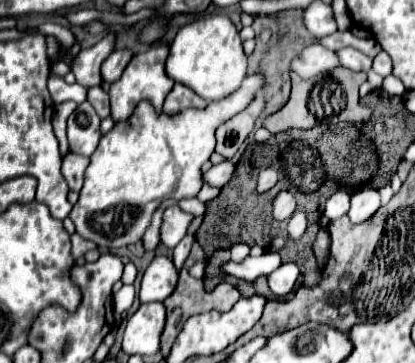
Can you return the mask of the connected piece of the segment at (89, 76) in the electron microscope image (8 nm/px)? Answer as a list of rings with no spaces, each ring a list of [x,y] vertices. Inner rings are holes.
[[[107,35],[93,47],[81,49],[81,53],[73,59],[73,65],[71,65],[71,71],[77,77],[77,83],[83,87],[99,85],[101,83],[99,67],[111,51],[113,51],[113,35]]]

